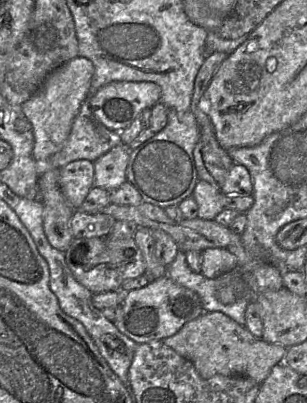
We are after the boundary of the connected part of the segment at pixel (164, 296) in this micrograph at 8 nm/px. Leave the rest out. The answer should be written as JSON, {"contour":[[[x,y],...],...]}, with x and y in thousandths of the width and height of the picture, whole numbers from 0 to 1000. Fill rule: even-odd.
{"contour":[[[534,685],[492,695],[466,715],[404,730],[388,757],[388,779],[368,801],[394,829],[446,854],[466,854],[531,846],[661,777],[658,752],[642,727]]]}

